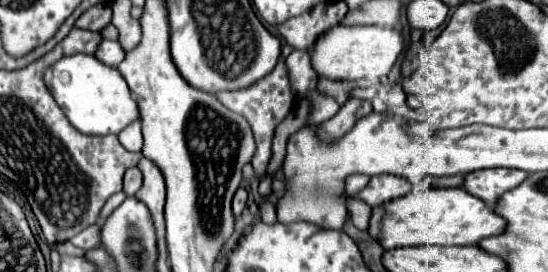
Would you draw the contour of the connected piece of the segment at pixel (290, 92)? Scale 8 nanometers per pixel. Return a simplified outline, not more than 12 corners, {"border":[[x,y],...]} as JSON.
{"border":[[284,58],[256,84],[216,98],[252,126],[264,176],[276,126],[294,108]]}

